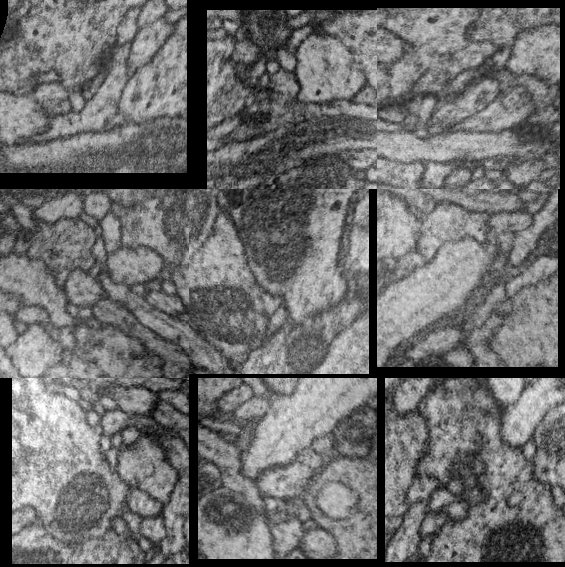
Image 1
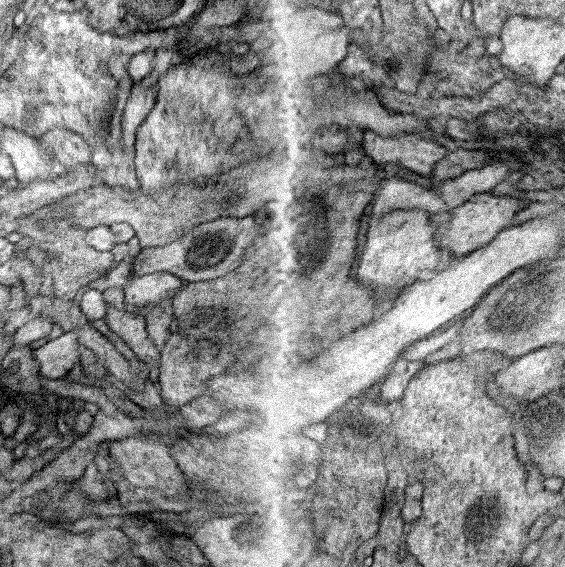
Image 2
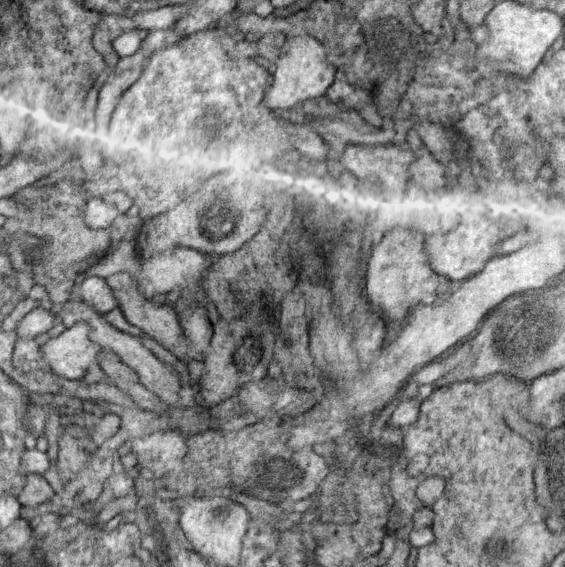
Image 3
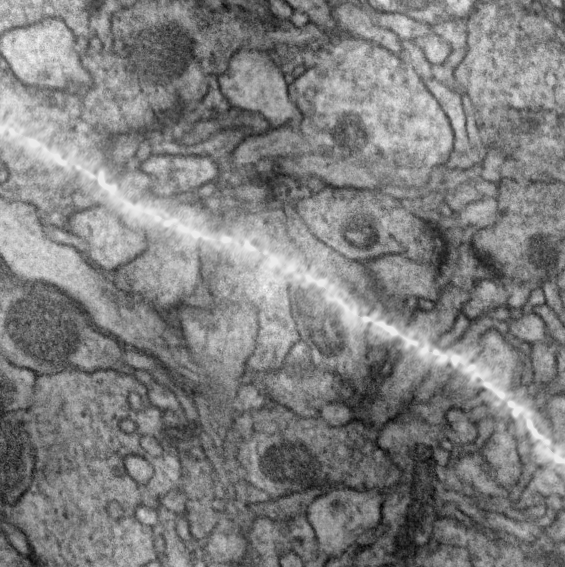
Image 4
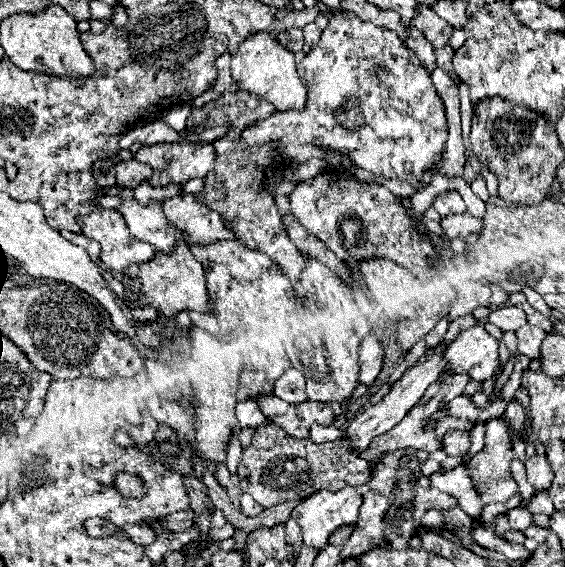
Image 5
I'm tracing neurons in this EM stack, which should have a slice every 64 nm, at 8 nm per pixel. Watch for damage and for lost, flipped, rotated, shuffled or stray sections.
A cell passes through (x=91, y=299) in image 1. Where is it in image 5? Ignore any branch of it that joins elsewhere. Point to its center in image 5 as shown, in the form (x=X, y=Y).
(x=472, y=295)

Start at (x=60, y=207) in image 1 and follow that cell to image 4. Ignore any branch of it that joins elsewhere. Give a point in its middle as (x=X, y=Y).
(x=483, y=213)

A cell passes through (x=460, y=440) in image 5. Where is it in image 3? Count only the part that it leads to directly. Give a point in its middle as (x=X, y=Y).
(x=107, y=427)

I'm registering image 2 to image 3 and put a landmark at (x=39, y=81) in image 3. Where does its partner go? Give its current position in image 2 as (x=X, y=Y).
(x=65, y=106)

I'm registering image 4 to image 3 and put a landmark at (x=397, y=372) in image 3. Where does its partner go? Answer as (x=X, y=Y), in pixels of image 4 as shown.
(x=167, y=354)

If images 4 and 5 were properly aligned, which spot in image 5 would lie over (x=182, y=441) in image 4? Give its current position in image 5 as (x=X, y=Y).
(x=184, y=457)

